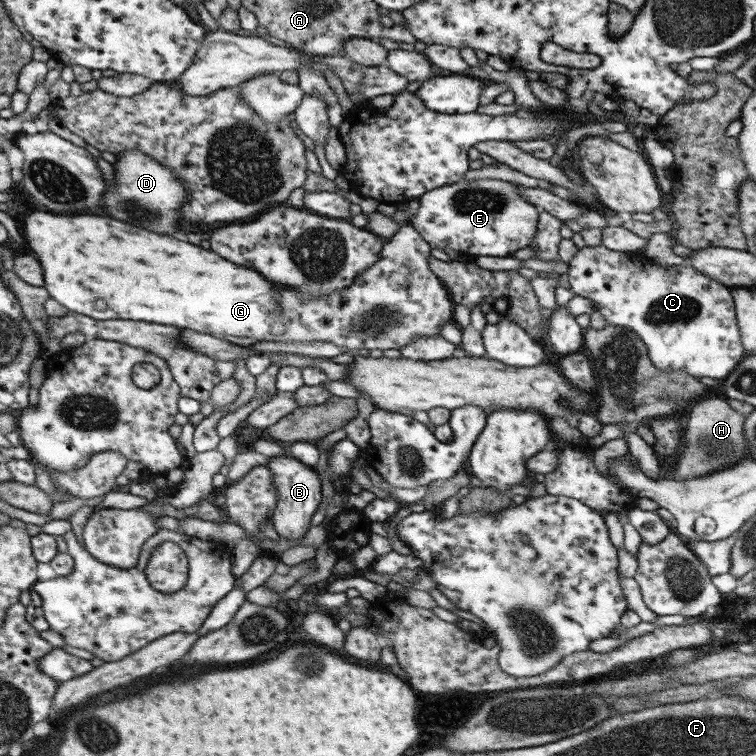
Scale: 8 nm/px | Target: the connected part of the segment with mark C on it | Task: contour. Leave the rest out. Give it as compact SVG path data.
M599 245L581 247L566 265L570 290L575 295L592 300L595 311L607 324L635 333L646 346L649 360L658 369L667 372L683 370L695 379L707 377L721 381L731 374L735 365L745 356L729 288L686 264L660 268L642 262L633 255L614 252Z

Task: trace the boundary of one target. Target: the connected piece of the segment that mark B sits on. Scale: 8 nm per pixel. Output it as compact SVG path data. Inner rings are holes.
M284 453L280 456L269 457L264 464L272 472L272 484L276 490L275 508L272 512L273 528L278 536L287 540L301 540L301 537L311 528L310 518L322 499L321 483L317 472L312 466L299 462Z

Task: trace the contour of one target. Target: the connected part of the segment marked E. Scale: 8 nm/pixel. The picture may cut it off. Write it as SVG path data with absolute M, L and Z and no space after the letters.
M463 176L455 183L428 190L417 198L419 206L409 224L420 234L430 248L440 251L453 250L477 256L511 256L515 251L531 244L536 231L539 213L516 191L516 186L507 181L477 179L465 181Z

